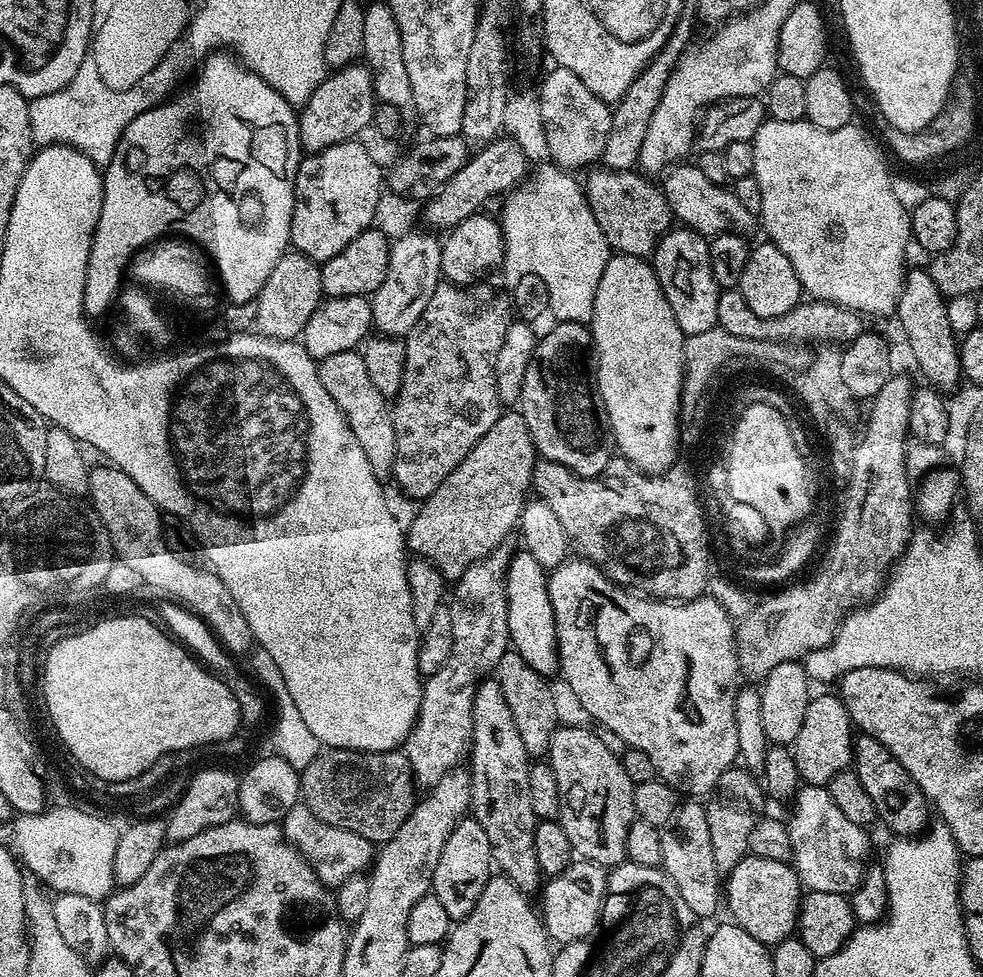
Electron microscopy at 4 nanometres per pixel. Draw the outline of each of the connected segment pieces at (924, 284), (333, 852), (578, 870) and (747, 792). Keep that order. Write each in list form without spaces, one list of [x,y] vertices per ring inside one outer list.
[[[923,267],[907,269],[894,316],[902,320],[907,337],[910,338],[911,349],[917,358],[918,372],[928,379],[925,381],[937,390],[952,388],[956,383],[961,383],[958,336],[952,331],[947,318],[946,297],[940,293],[938,286],[934,286],[934,280]]]
[[[303,802],[296,804],[283,818],[284,837],[288,843],[305,856],[309,866],[315,870],[316,877],[329,886],[344,884],[352,876],[361,875],[373,863],[374,846],[362,834],[354,834],[350,830],[342,830],[338,826],[330,826],[322,822]]]
[[[573,859],[566,870],[562,870],[562,874],[551,877],[543,885],[544,897],[540,904],[538,902],[538,908],[542,913],[544,931],[560,946],[589,939],[600,920],[600,907],[604,904],[604,891],[607,888],[610,888],[610,880],[605,869],[589,860]]]
[[[743,766],[727,768],[722,778],[718,778],[718,782],[712,787],[706,800],[706,822],[710,825],[710,843],[714,849],[714,863],[721,874],[734,870],[734,866],[738,866],[738,862],[742,862],[742,858],[749,855],[750,834],[761,820],[764,800],[766,801],[766,793],[761,781]]]

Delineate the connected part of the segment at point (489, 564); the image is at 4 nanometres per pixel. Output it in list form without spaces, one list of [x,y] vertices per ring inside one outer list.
[[[507,543],[499,544],[486,559],[481,560],[480,563],[470,566],[466,570],[466,574],[462,574],[460,579],[455,581],[453,590],[450,592],[450,618],[454,622],[454,646],[452,647],[452,653],[450,658],[446,662],[446,666],[442,666],[442,670],[438,670],[438,674],[427,677],[423,681],[422,691],[420,694],[420,709],[416,715],[416,724],[412,727],[412,732],[408,735],[408,739],[404,741],[402,745],[402,750],[408,755],[408,761],[412,767],[412,778],[416,781],[417,785],[420,786],[431,786],[443,778],[450,769],[457,767],[461,763],[460,760],[465,759],[466,753],[469,751],[472,742],[472,711],[474,710],[474,694],[476,693],[476,685],[480,683],[481,680],[485,679],[495,669],[497,662],[502,658],[504,652],[509,651],[510,641],[508,638],[508,599],[506,598],[506,574],[508,573],[508,564],[512,561],[514,552],[513,549],[508,549],[509,545]]]

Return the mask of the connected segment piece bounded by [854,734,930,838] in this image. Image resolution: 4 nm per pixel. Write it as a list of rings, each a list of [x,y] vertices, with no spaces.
[[[863,734],[855,737],[854,771],[862,788],[874,804],[879,823],[884,823],[890,831],[896,832],[892,834],[900,838],[915,838],[929,827],[930,805],[928,799],[922,794],[918,782],[914,782],[914,778],[910,778],[910,774],[906,774],[906,766],[902,766],[902,762],[898,762],[898,758],[894,758],[894,754],[890,754],[890,750],[886,750],[886,746],[882,746],[882,742],[878,742],[878,738],[870,738]]]

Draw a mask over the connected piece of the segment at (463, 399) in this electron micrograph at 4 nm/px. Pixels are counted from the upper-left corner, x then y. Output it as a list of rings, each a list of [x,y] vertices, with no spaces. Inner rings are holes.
[[[442,282],[434,290],[430,302],[426,302],[426,310],[422,310],[422,318],[418,318],[418,322],[409,330],[404,340],[404,377],[402,378],[400,395],[395,397],[394,403],[391,405],[394,438],[398,442],[392,476],[394,481],[396,480],[397,486],[406,495],[413,496],[416,502],[427,500],[430,494],[434,494],[434,490],[438,490],[438,486],[442,486],[445,478],[460,465],[462,458],[466,458],[466,454],[470,454],[470,450],[476,445],[478,438],[482,438],[482,434],[486,434],[486,430],[490,430],[490,426],[494,426],[494,422],[500,417],[502,405],[494,382],[494,366],[498,359],[498,350],[502,346],[502,338],[506,338],[506,330],[511,326],[513,319],[512,297],[507,291],[495,292],[488,282],[467,286]]]

